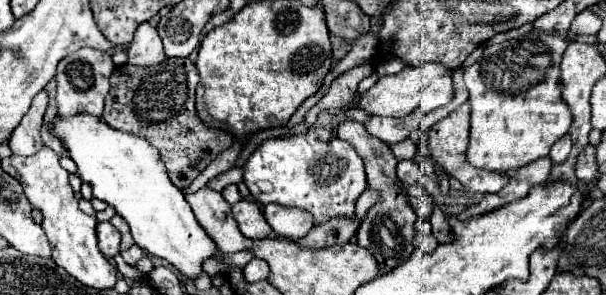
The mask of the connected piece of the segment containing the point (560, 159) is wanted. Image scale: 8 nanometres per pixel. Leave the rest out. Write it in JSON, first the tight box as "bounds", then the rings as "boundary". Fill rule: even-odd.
{"bounds":[550,135,572,165],"boundary":[[[564,135],[562,139],[558,139],[554,145],[552,145],[552,149],[550,149],[550,159],[552,159],[552,163],[554,165],[558,165],[558,163],[564,163],[566,159],[568,159],[568,155],[570,155],[570,149],[572,149],[572,143],[570,143],[570,137],[568,135]]]}

